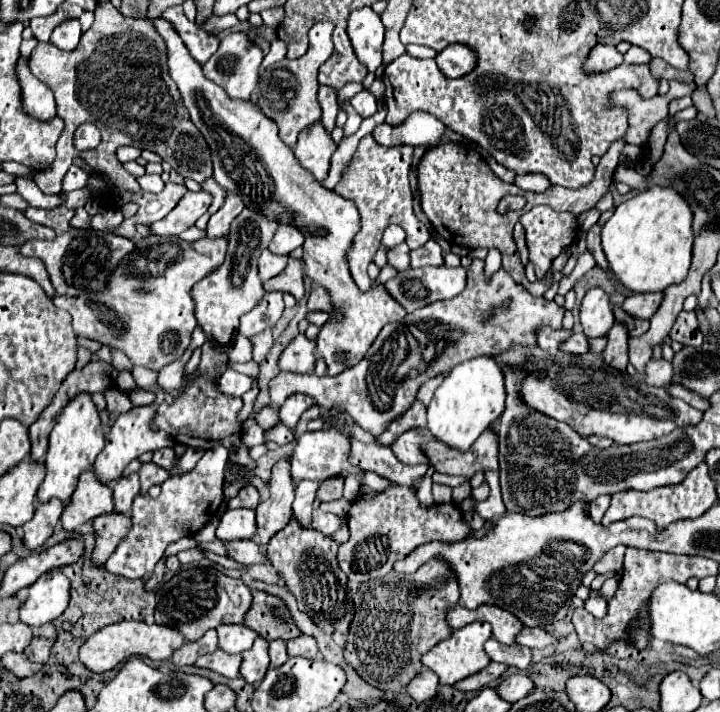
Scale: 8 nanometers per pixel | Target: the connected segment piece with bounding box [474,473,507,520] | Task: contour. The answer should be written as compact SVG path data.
M484 473L484 475L486 483L490 485L490 495L485 501L476 501L474 511L486 520L496 520L507 511L502 501L498 473Z

